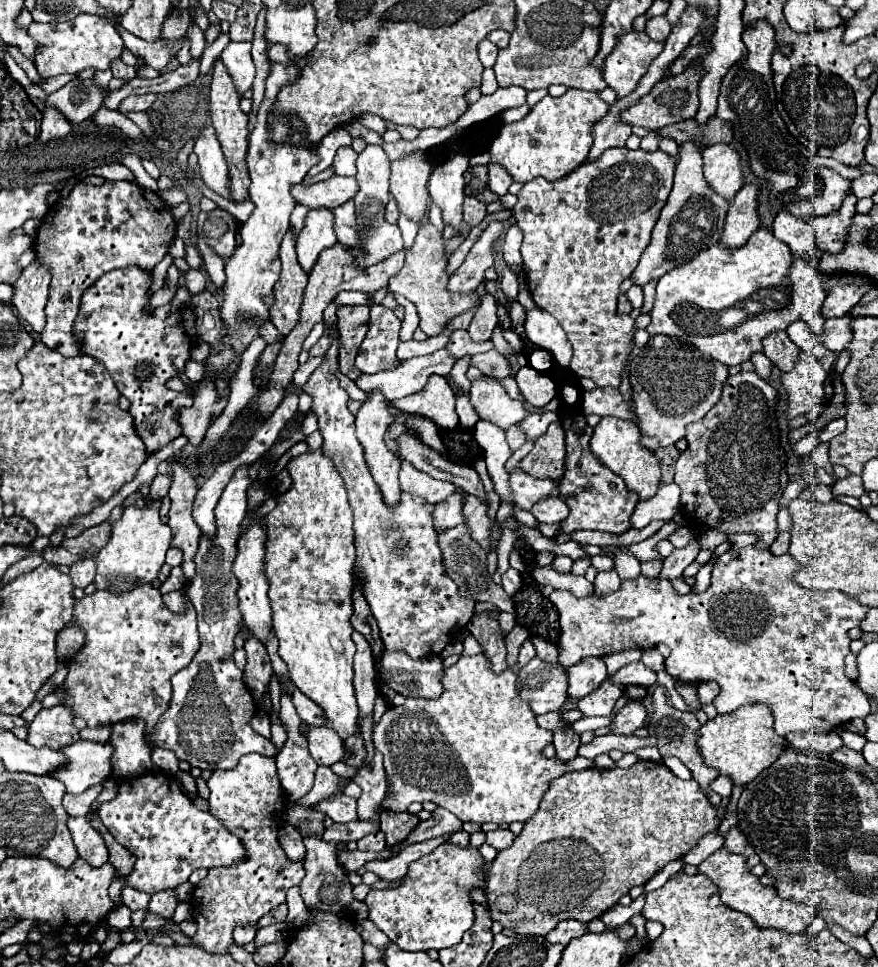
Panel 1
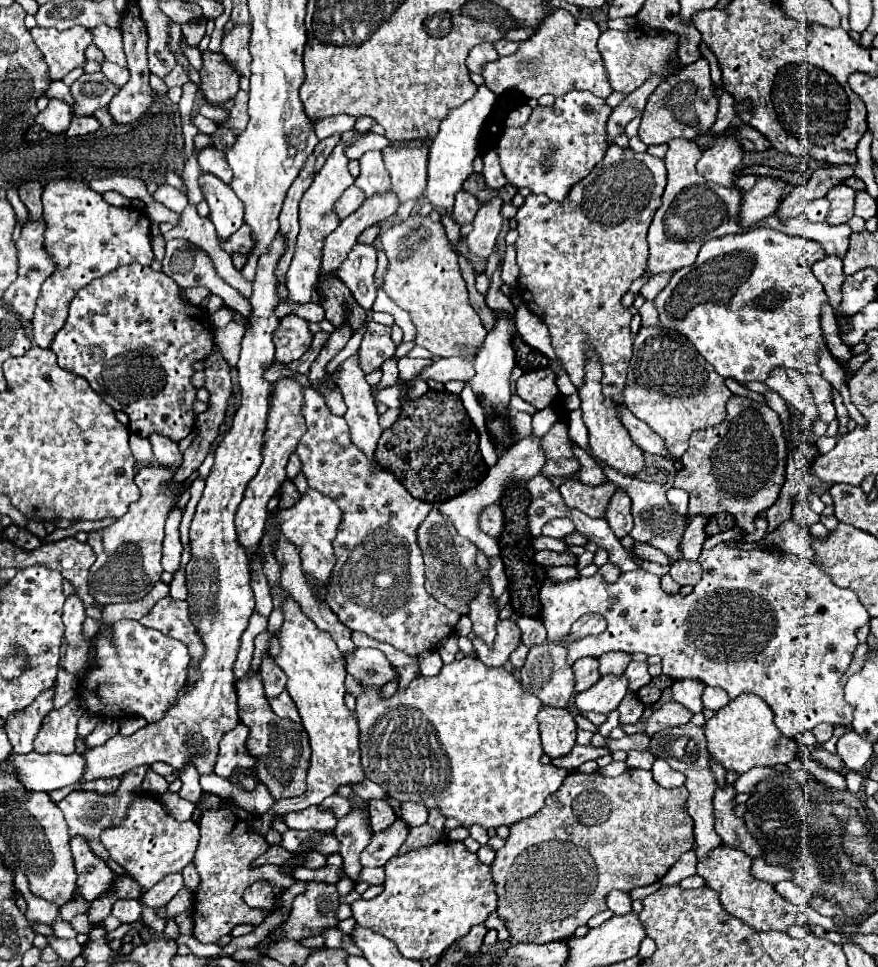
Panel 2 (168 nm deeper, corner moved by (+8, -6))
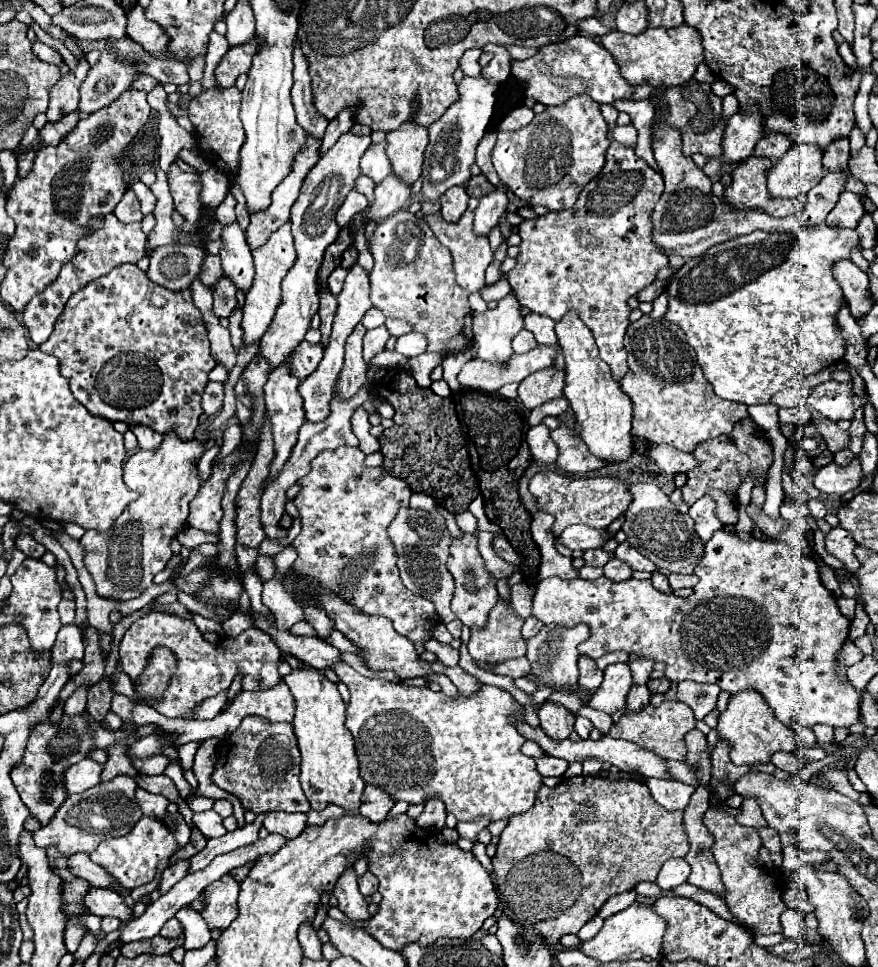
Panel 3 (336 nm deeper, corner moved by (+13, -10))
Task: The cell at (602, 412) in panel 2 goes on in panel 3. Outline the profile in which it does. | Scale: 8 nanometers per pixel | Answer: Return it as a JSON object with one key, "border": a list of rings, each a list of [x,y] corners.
{"border":[[[566,312],[560,322],[556,322],[558,344],[564,350],[566,360],[566,386],[564,396],[574,410],[576,422],[580,424],[580,434],[594,456],[606,462],[628,460],[632,450],[632,402],[622,392],[620,382],[612,376],[610,368],[600,360],[598,348],[590,328],[576,316],[576,312]]]}

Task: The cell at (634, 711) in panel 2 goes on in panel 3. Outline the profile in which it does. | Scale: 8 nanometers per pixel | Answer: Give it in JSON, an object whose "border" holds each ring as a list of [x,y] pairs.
{"border":[[[634,684],[632,688],[630,688],[630,692],[628,692],[628,712],[638,712],[638,710],[642,710],[648,702],[650,702],[650,696],[652,696],[652,692],[648,690],[648,686],[646,684]]]}

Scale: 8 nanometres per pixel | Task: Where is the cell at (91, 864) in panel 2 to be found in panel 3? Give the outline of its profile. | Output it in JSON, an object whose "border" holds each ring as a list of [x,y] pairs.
{"border":[[[90,888],[90,892],[84,898],[84,904],[90,908],[92,914],[96,914],[100,918],[106,918],[106,916],[118,918],[118,920],[122,920],[122,924],[130,922],[134,916],[132,908],[126,906],[124,900],[116,892],[110,892],[104,888]]]}

